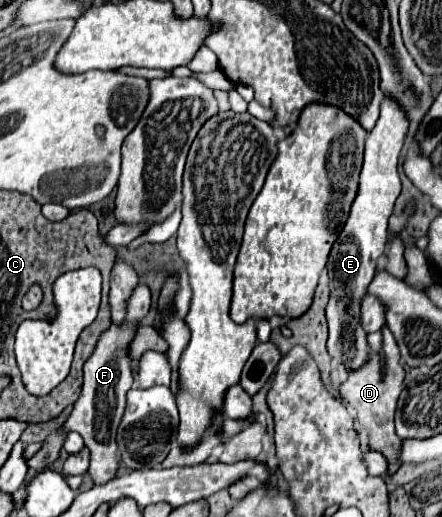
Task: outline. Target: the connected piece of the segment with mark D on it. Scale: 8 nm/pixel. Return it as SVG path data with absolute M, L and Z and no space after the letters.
M382 328L384 332L384 354L386 354L386 370L380 370L380 356L372 354L370 360L356 370L356 374L348 374L348 378L340 387L340 394L358 412L358 422L364 424L370 430L370 448L384 454L388 460L388 472L394 474L402 462L400 462L400 452L402 452L402 442L396 438L394 432L394 410L398 396L402 392L402 380L404 380L404 370L400 366L400 352L396 346L396 340L392 338L392 332L388 328Z

